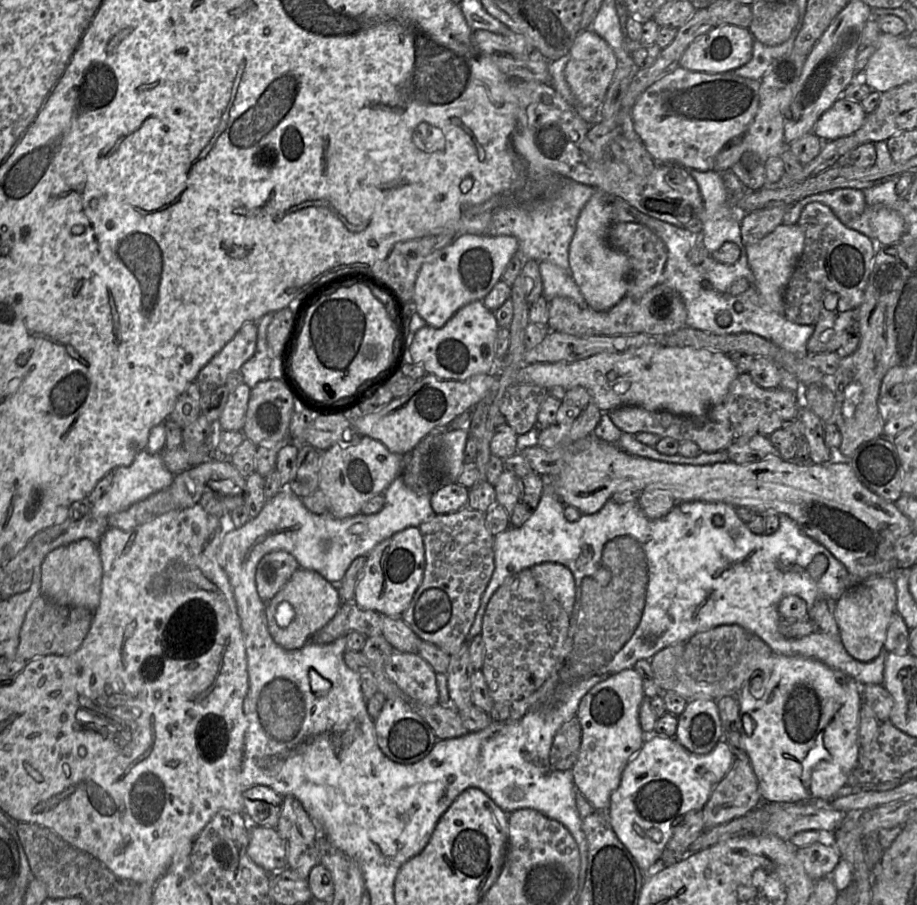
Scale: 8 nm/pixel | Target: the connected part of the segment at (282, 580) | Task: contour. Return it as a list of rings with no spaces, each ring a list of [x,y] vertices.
[[[277,551],[263,556],[255,574],[256,589],[261,600],[268,603],[299,568],[295,557],[288,552]]]

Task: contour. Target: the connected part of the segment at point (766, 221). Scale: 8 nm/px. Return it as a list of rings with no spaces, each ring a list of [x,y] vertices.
[[[791,205],[756,210],[740,216],[744,246],[754,244],[771,233],[783,222],[783,217]]]

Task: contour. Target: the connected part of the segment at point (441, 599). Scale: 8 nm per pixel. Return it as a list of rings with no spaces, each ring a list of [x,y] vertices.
[[[468,507],[447,514],[435,514],[422,523],[419,530],[425,550],[424,576],[401,617],[420,640],[434,644],[452,656],[464,643],[468,643],[468,634],[479,609],[481,597],[494,572],[494,536],[485,525],[485,514]]]

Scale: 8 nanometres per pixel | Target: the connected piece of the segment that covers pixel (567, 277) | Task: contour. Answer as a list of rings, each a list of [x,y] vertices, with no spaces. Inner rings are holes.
[[[548,261],[538,263],[543,284],[542,295],[547,301],[555,297],[567,297],[573,300],[580,308],[585,309],[588,307],[569,270]]]

